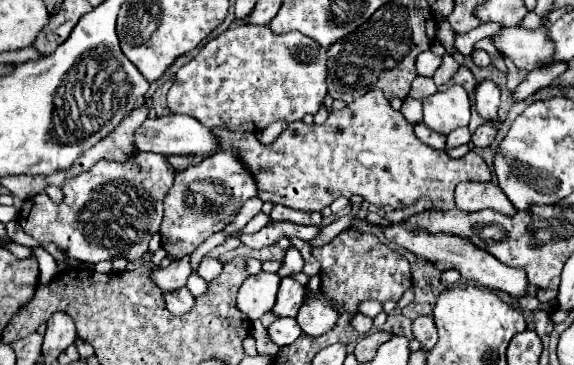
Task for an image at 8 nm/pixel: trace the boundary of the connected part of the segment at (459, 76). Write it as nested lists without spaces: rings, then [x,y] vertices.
[[[460,66],[460,70],[454,74],[454,78],[452,78],[448,84],[440,86],[439,90],[444,91],[446,88],[454,86],[454,84],[460,84],[460,86],[462,86],[466,92],[474,92],[476,78],[474,78],[474,74],[472,74],[472,70],[470,70],[468,66]]]

